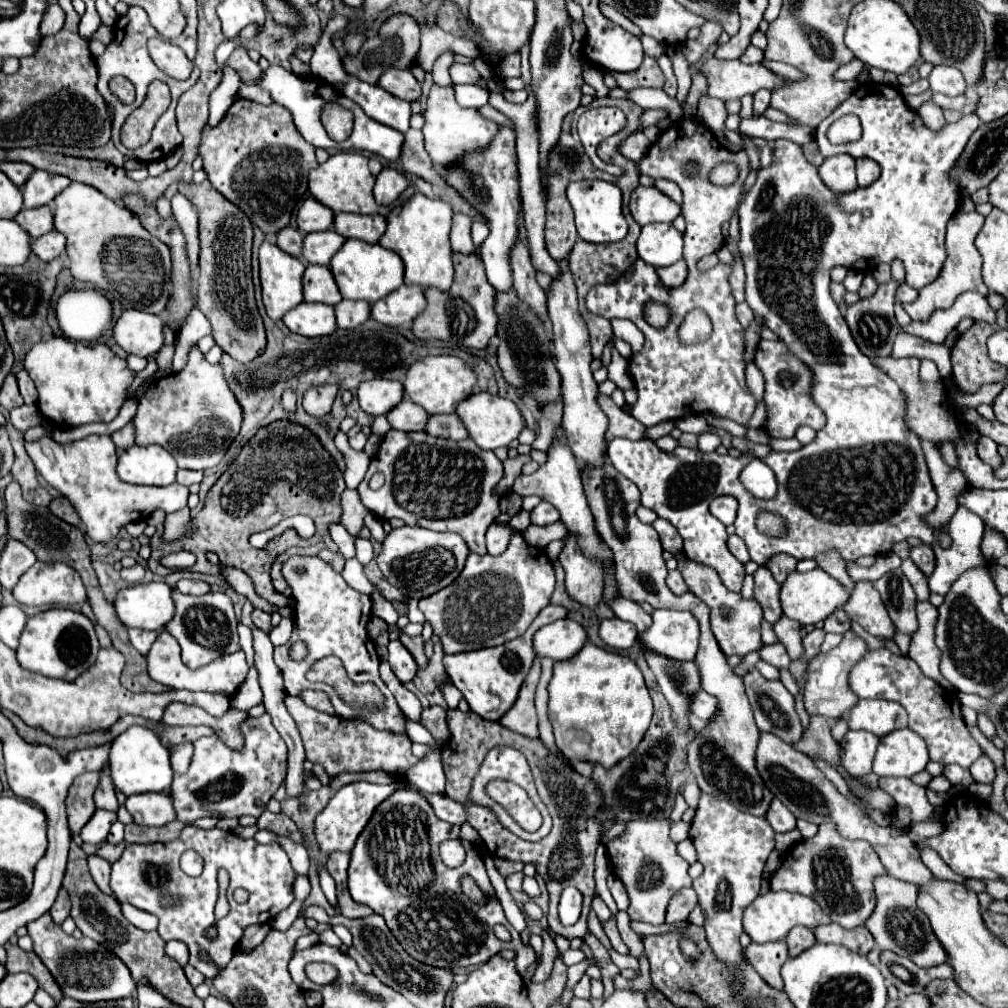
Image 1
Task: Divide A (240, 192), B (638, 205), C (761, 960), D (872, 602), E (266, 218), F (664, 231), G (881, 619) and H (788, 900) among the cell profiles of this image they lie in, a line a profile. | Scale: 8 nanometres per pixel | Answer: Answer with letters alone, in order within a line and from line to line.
A E
B
C
D G
F
H

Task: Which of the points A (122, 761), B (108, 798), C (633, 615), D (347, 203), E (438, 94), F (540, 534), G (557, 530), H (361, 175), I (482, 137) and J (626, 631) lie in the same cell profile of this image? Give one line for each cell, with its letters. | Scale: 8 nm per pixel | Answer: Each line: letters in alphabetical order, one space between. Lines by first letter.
A
B
C
D H
E I
F G
J

